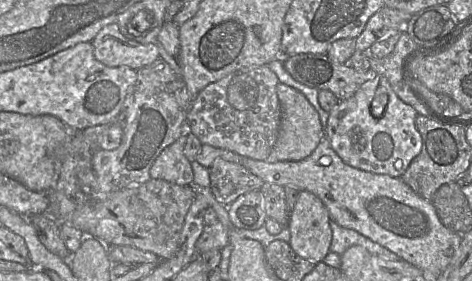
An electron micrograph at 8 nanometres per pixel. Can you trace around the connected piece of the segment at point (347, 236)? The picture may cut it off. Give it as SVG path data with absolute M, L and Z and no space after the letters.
M330 219L330 227L332 230L332 240L330 251L339 255L343 254L349 247L358 245L364 247L371 254L380 256L390 261L399 261L401 258L387 248L370 240L366 236L355 230L344 228Z

